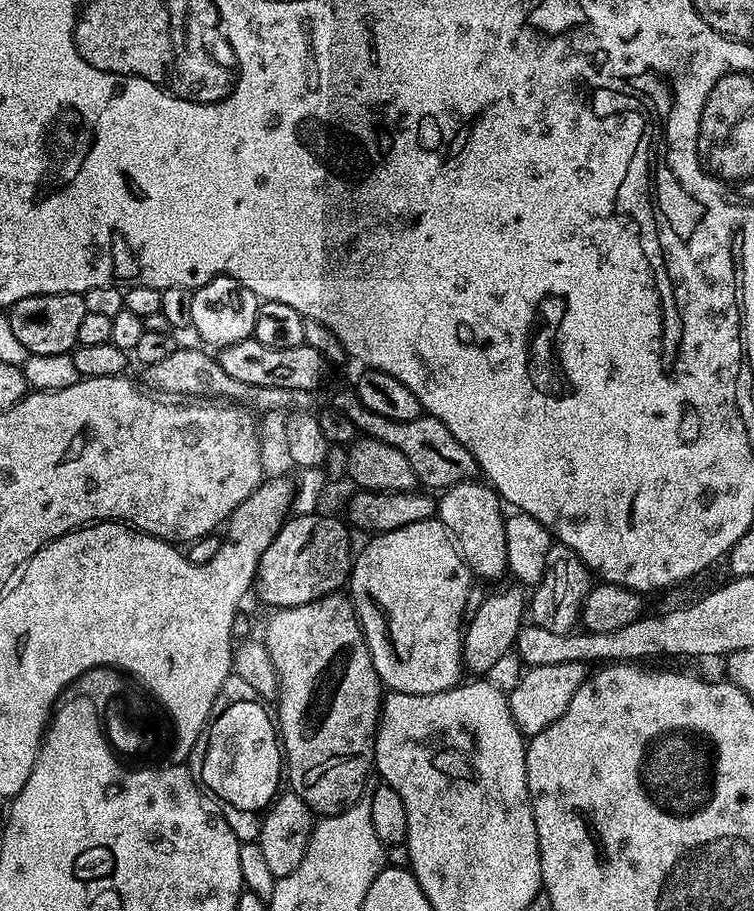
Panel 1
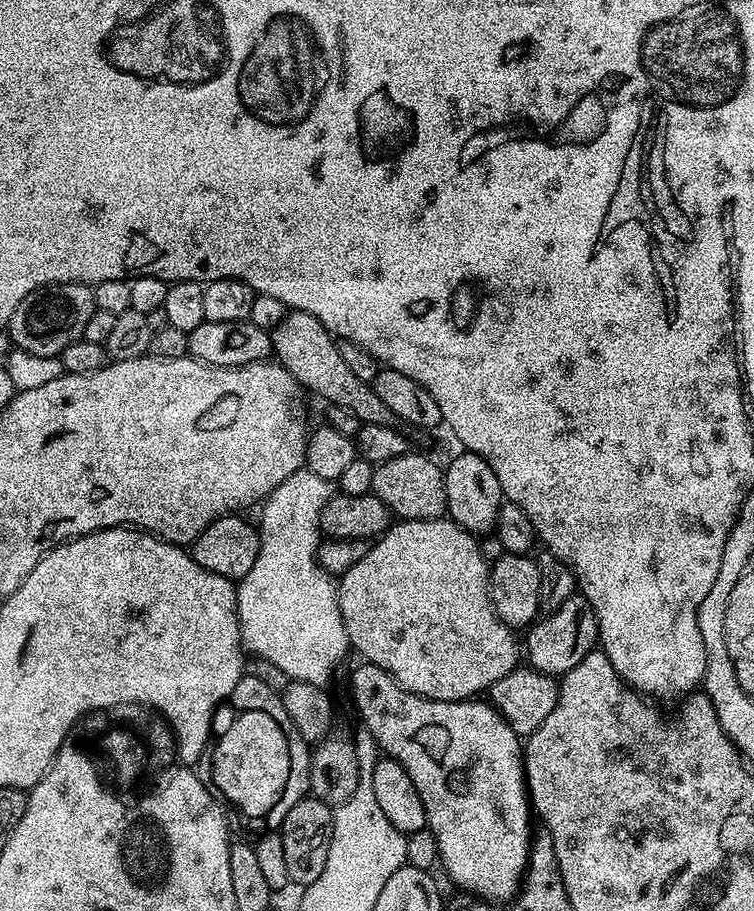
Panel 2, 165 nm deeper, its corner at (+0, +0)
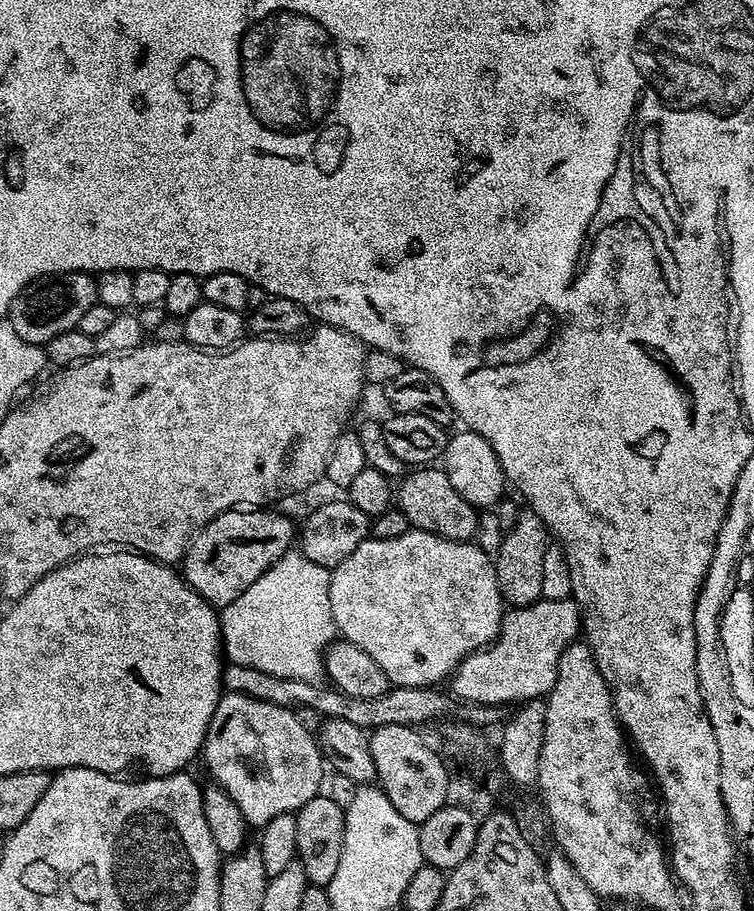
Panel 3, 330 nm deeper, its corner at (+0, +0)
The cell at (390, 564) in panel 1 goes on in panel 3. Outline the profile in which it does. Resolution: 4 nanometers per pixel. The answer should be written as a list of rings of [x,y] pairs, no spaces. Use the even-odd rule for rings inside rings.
[[[409,530],[402,534],[401,537],[384,538],[381,541],[371,538],[363,540],[358,546],[358,550],[354,550],[354,554],[350,554],[350,558],[346,558],[346,562],[342,562],[336,568],[331,569],[331,574],[330,610],[332,611],[334,622],[336,623],[337,633],[354,646],[358,646],[358,650],[366,650],[366,654],[370,654],[370,658],[374,658],[374,662],[378,662],[378,666],[382,666],[382,674],[386,674],[389,685],[398,688],[402,686],[430,688],[447,681],[452,673],[456,671],[456,667],[465,660],[471,652],[477,652],[479,648],[486,648],[495,640],[500,632],[500,621],[503,620],[506,611],[505,602],[500,596],[500,587],[498,586],[496,565],[493,557],[489,555],[489,553],[487,556],[487,554],[476,545],[476,542],[447,540],[446,538],[435,536],[429,532]]]

